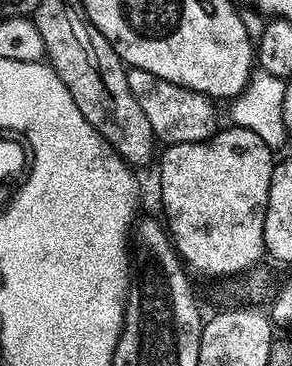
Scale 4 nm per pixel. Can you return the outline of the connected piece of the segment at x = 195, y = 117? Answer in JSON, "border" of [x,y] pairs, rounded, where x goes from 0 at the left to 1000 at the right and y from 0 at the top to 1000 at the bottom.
{"border":[[[490,183],[445,186],[428,213],[442,221],[442,243],[455,243],[455,265],[469,265],[469,287],[483,287],[497,320],[510,320],[510,342],[524,342],[524,363],[548,393],[685,391],[736,366],[740,284],[709,262],[565,221],[548,205],[497,199]]]}

